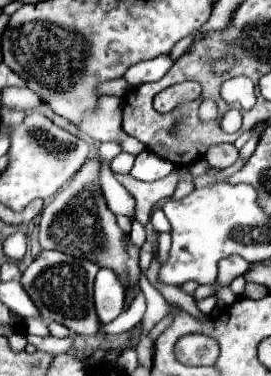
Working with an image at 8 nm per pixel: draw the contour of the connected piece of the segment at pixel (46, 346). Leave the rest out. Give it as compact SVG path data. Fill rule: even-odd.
M27 336L27 342L33 344L37 350L51 352L51 354L65 354L73 346L73 336L67 338L55 338L55 336Z

